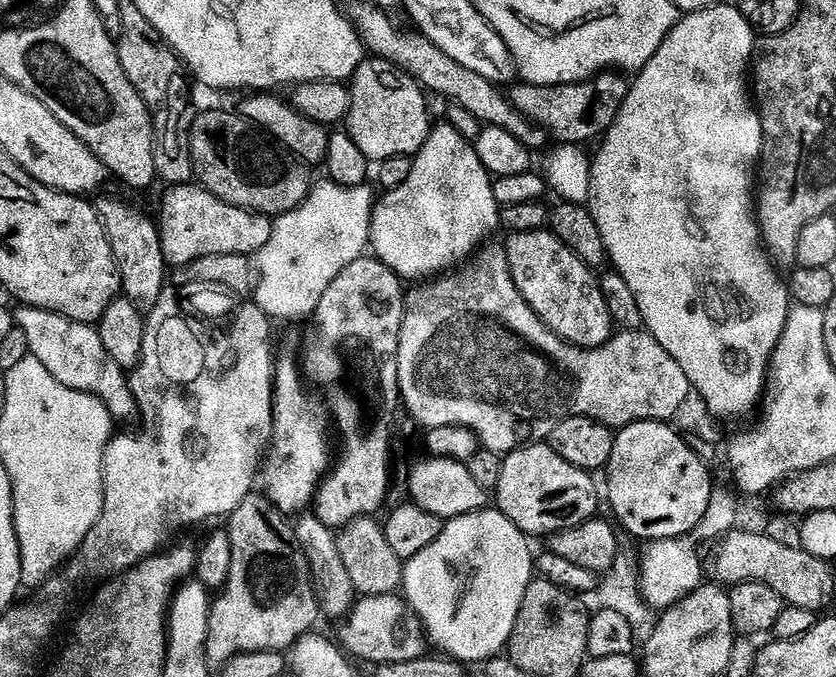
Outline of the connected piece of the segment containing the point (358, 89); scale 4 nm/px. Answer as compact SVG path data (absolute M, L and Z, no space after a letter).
M366 58L351 78L350 91L352 101L346 131L370 162L395 156L415 157L428 141L430 123L428 104L424 101L426 92L405 69L394 67L389 60Z

